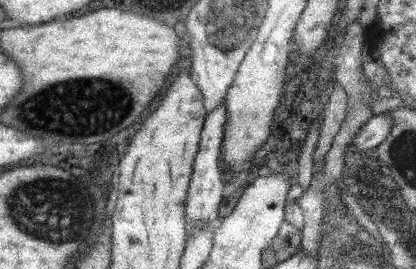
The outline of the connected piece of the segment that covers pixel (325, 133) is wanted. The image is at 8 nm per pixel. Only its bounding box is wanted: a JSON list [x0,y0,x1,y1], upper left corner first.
[311,84,347,176]

